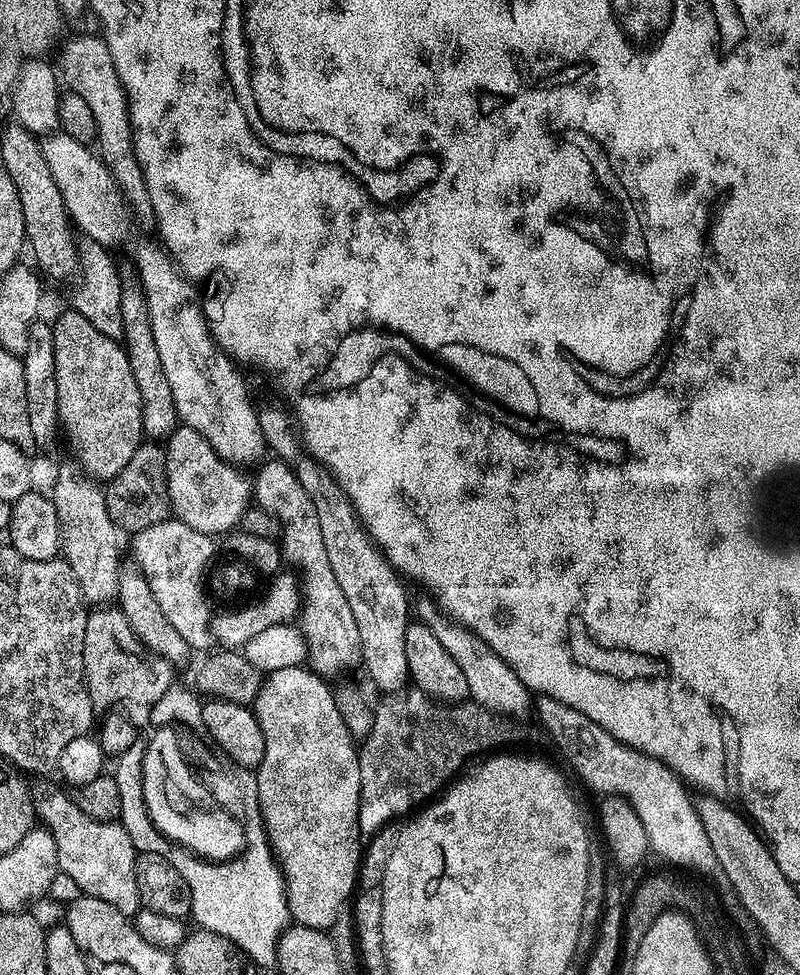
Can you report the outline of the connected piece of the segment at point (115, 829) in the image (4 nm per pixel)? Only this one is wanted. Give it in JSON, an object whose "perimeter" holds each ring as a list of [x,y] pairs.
{"perimeter":[[[52,784],[32,788],[39,823],[47,828],[58,850],[59,871],[63,875],[65,872],[80,887],[83,895],[102,898],[102,902],[110,902],[110,906],[117,908],[124,916],[135,917],[142,905],[136,881],[138,853],[134,842],[130,842],[130,834],[126,834],[119,822],[107,824],[90,818],[90,814],[83,812],[75,799],[67,796],[63,787],[60,788]]]}

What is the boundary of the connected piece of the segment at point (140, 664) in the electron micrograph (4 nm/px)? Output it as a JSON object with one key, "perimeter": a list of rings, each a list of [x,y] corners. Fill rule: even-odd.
{"perimeter":[[[104,606],[101,612],[95,612],[95,610],[89,611],[88,621],[86,622],[86,651],[84,654],[84,680],[88,683],[88,693],[90,694],[90,702],[92,703],[93,709],[97,713],[104,714],[109,710],[115,709],[117,706],[124,706],[120,704],[137,704],[138,707],[144,708],[144,710],[151,710],[153,706],[158,702],[158,698],[162,698],[162,694],[166,694],[166,690],[171,688],[174,683],[174,677],[172,677],[172,672],[174,672],[173,665],[167,664],[166,661],[160,656],[156,656],[144,643],[139,640],[134,634],[134,630],[130,630],[130,622],[126,622],[124,613],[117,610],[112,606]]]}

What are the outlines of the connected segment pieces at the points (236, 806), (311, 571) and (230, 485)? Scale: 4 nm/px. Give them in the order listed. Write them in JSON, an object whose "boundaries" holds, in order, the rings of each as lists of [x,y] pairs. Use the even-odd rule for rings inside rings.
{"boundaries":[[[[182,738],[179,744],[184,772],[192,780],[192,786],[200,788],[200,796],[196,796],[196,800],[192,798],[192,802],[202,802],[206,806],[206,812],[218,812],[228,816],[240,830],[240,844],[234,852],[226,856],[212,856],[206,852],[197,852],[194,854],[196,863],[201,867],[224,868],[242,862],[252,848],[252,838],[267,837],[264,819],[261,818],[255,773],[224,761],[206,742],[205,745],[200,740]]],[[[279,458],[270,460],[259,465],[256,484],[254,480],[254,500],[259,507],[268,509],[276,517],[280,524],[278,543],[283,563],[298,573],[302,597],[298,629],[308,647],[307,663],[321,678],[352,672],[361,667],[362,642],[358,638],[354,614],[350,614],[350,602],[346,602],[346,594],[342,594],[342,586],[338,586],[334,570],[330,570],[330,558],[326,558],[326,542],[322,542],[318,510],[314,510],[310,494],[302,490],[302,482],[298,482],[292,466]]],[[[178,426],[167,439],[166,451],[171,515],[213,538],[219,537],[219,532],[231,533],[250,507],[249,481],[244,481],[237,467],[221,460],[210,442],[193,428]]]]}

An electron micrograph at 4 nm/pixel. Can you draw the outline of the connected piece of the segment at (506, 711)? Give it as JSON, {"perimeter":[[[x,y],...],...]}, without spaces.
{"perimeter":[[[423,599],[417,604],[415,601],[415,619],[419,623],[425,624],[434,634],[436,644],[448,650],[450,658],[454,658],[454,661],[458,662],[459,669],[466,674],[466,682],[469,683],[468,695],[479,707],[485,708],[500,718],[512,718],[519,708],[528,708],[531,704],[533,707],[533,693],[529,692],[528,687],[520,681],[518,674],[514,674],[514,670],[510,670],[506,661],[498,658],[498,654],[494,654],[490,645],[484,644],[468,628],[462,628],[459,624],[449,620],[431,599]]]}

